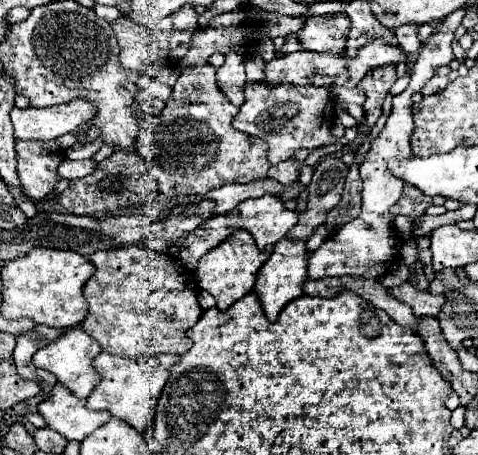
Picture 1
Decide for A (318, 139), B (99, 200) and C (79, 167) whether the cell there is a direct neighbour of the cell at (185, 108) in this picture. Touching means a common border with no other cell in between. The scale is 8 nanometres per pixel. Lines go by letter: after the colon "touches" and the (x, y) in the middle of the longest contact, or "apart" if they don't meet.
A: touches (254, 135)
B: touches (147, 166)
C: apart

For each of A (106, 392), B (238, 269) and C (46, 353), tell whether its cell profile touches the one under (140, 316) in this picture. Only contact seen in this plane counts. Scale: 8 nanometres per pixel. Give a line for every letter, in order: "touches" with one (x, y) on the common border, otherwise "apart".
A: touches (139, 356)
B: touches (195, 280)
C: touches (91, 337)

